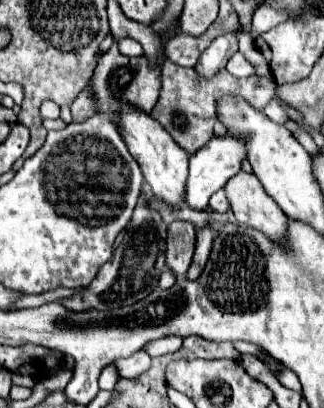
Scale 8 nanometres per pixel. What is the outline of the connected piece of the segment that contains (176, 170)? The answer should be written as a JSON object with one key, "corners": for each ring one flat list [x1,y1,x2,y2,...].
{"corners":[[134,106,122,108,118,130,120,130,130,154,140,164,140,170,144,174,144,180,150,184,152,194,174,210,174,218,190,222,196,230,212,228,212,218,206,214,206,210,196,212,184,200,186,178,188,178,188,154,182,148,178,148,178,144,174,144,174,140,170,140,170,134,166,134,166,130,162,130,162,126,158,126,158,122,154,122,154,118,150,118,148,114,144,114,142,110,138,110]]}

